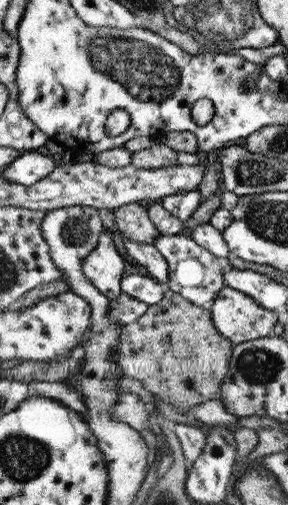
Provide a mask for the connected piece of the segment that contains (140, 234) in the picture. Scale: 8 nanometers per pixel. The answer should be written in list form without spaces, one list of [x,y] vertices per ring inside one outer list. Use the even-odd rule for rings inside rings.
[[[128,203],[115,210],[116,224],[122,236],[129,239],[153,244],[161,232],[150,221],[146,208],[140,203]]]

